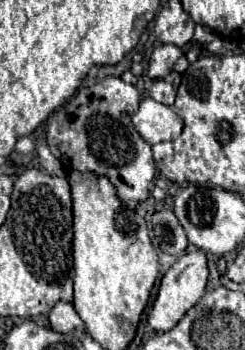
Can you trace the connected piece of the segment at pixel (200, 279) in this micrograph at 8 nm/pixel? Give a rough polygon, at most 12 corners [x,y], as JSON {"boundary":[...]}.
{"boundary":[[203,251],[165,273],[149,313],[153,331],[173,329],[209,279]]}

